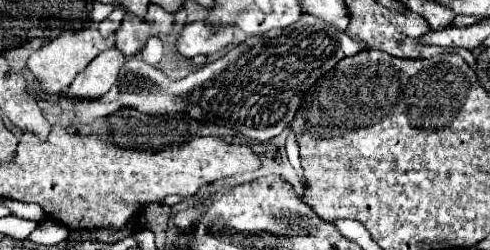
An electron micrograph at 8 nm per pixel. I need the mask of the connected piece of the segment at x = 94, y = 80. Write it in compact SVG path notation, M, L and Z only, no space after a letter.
M117 47L103 51L85 67L85 71L81 71L75 77L75 81L69 87L71 93L75 97L81 97L81 95L99 97L107 93L111 85L117 81L117 75L123 63L125 63L125 55Z

